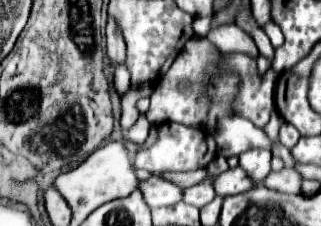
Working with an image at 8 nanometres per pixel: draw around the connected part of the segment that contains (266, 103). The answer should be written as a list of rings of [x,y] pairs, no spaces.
[[[226,54],[222,57],[222,68],[240,74],[242,90],[236,98],[240,114],[252,120],[256,126],[264,126],[275,110],[275,88],[278,75],[268,70],[264,76],[256,68],[256,60],[248,54]]]

